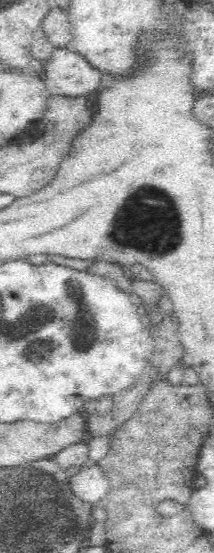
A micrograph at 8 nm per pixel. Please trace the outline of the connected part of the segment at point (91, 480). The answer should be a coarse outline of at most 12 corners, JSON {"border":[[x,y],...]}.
{"border":[[94,463],[67,480],[70,495],[94,507],[106,477]]}

